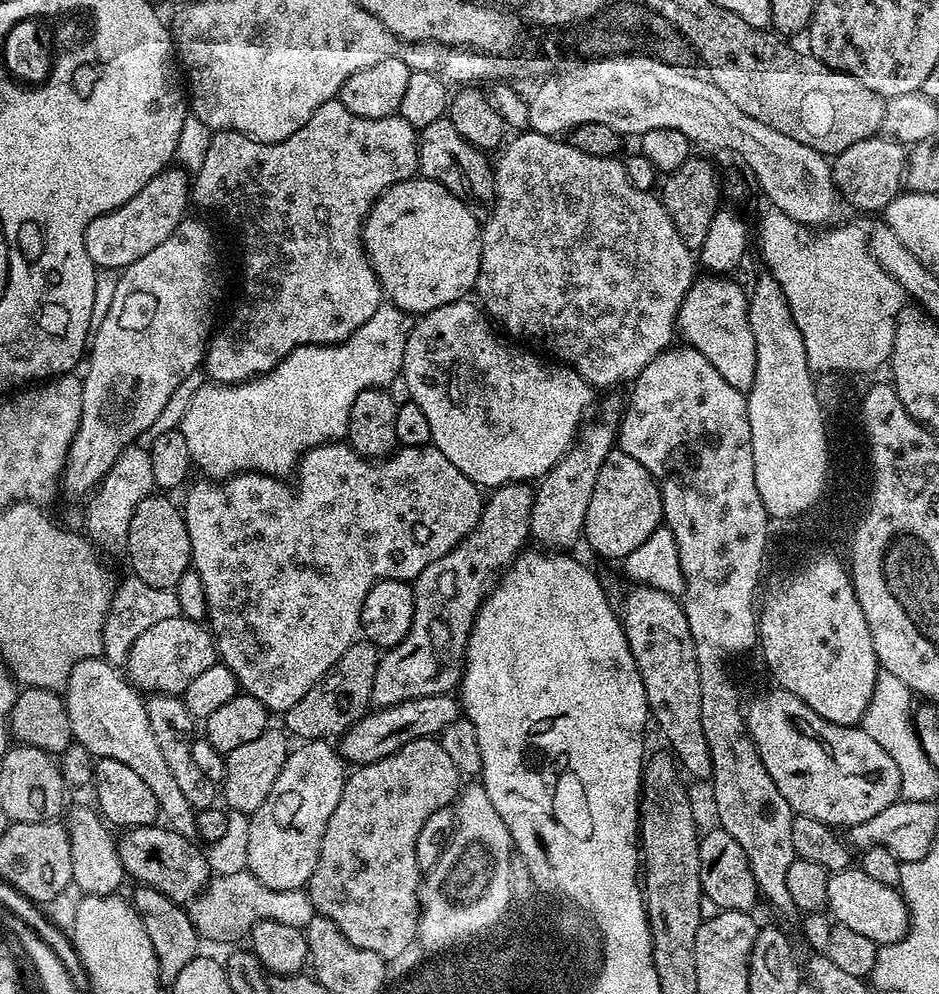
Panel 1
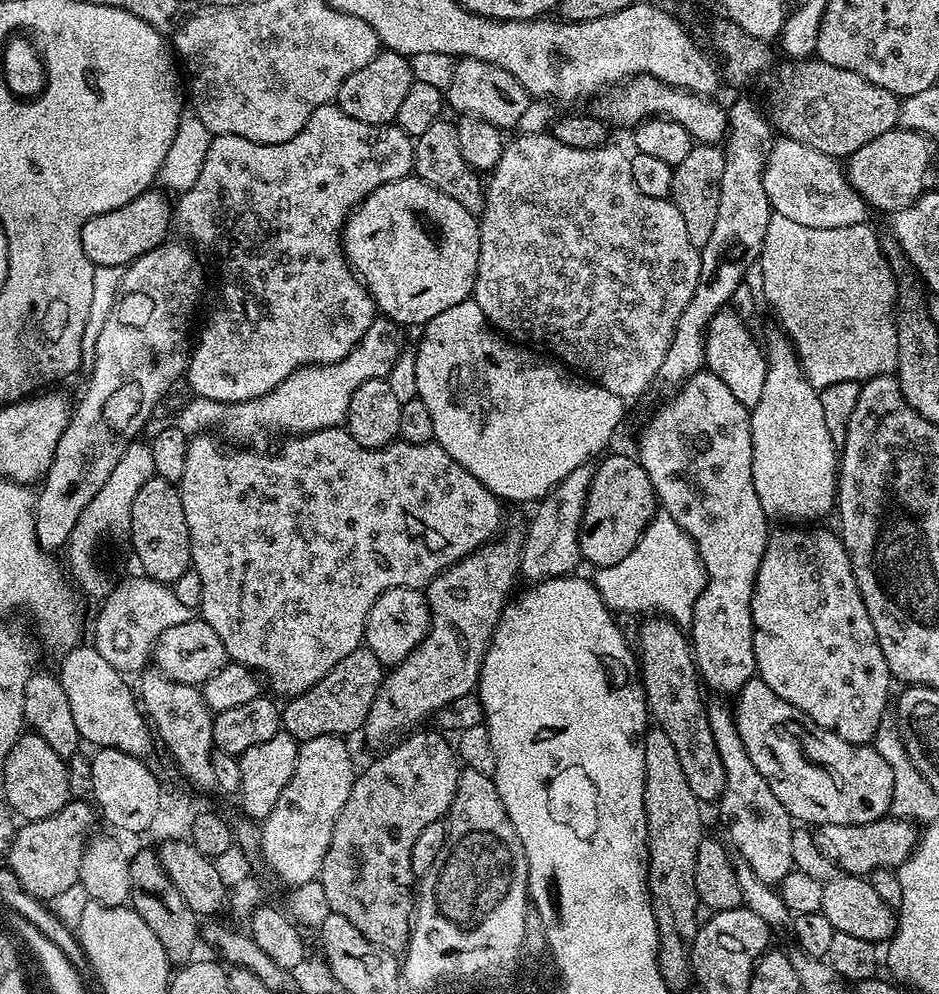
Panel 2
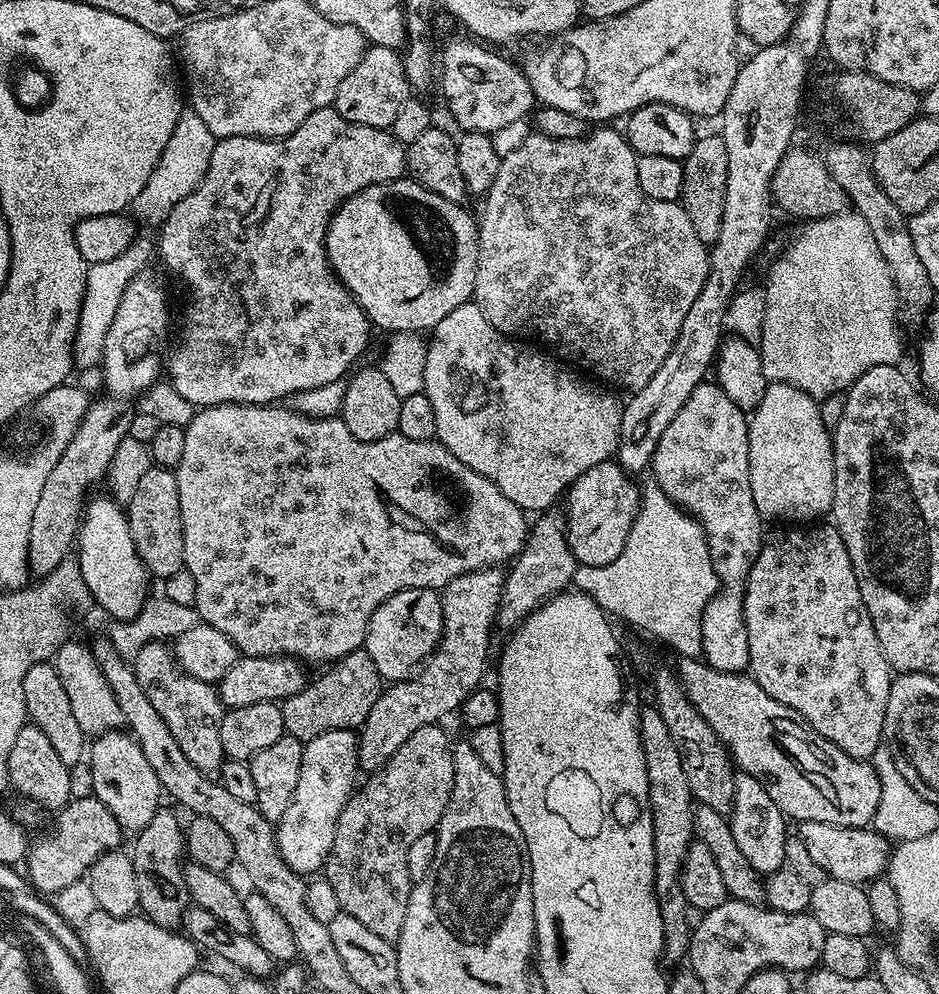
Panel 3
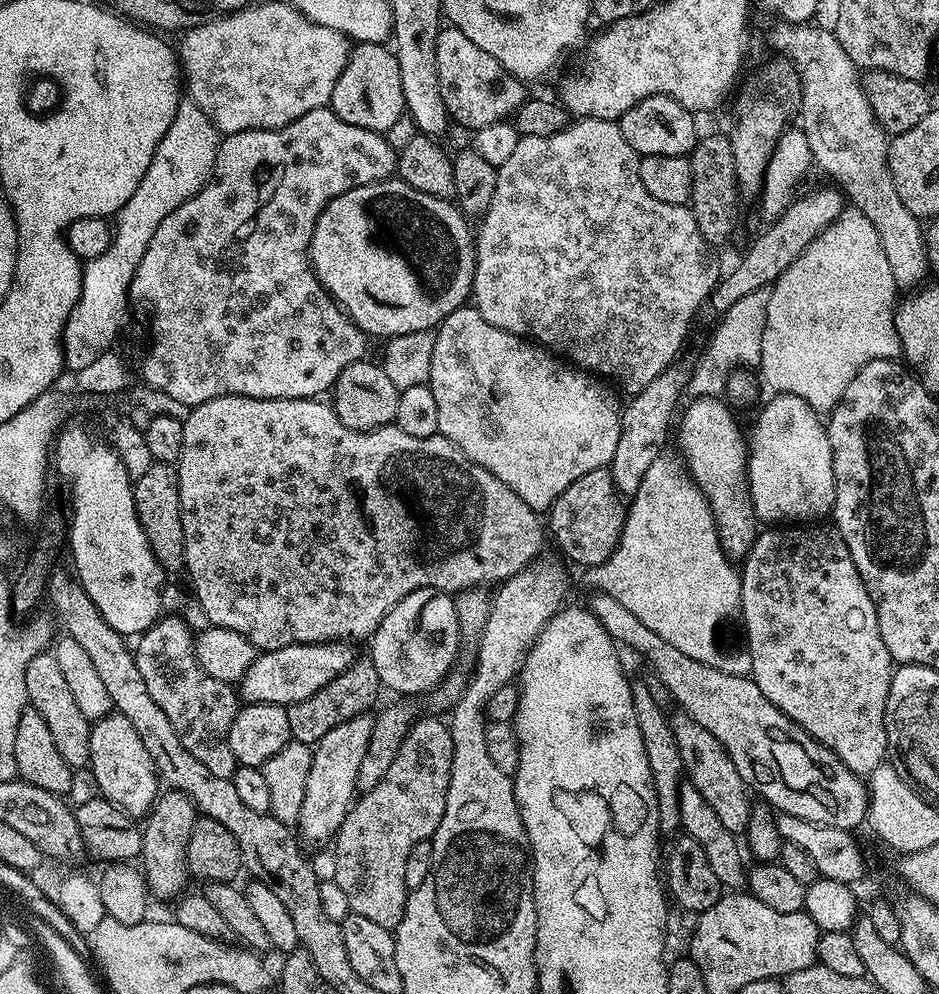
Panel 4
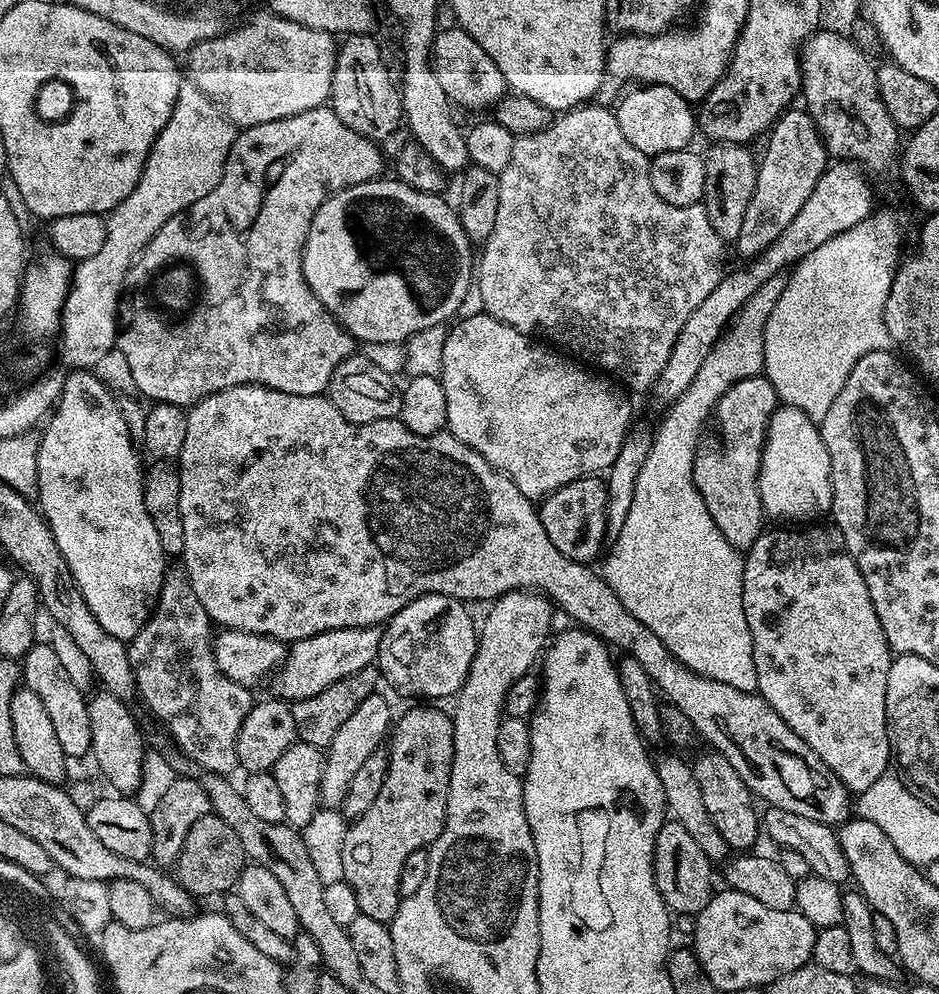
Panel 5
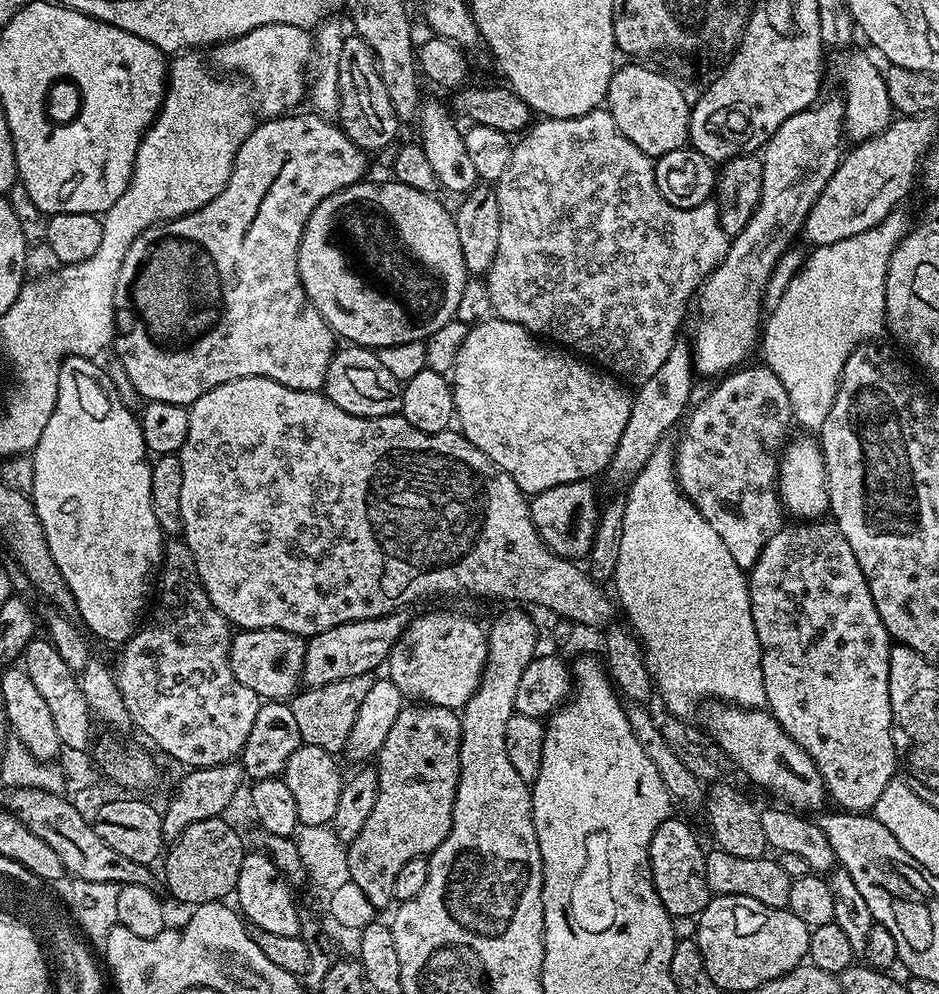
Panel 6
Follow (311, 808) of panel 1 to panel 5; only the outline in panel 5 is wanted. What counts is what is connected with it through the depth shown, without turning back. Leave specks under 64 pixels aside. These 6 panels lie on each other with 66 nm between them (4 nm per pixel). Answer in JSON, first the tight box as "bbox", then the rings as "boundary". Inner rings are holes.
{"bbox":[318,695,394,805],"boundary":[[[380,695],[368,696],[366,702],[362,702],[362,706],[358,706],[358,710],[354,710],[354,714],[350,714],[350,718],[342,722],[342,726],[338,726],[338,734],[334,734],[334,738],[328,743],[318,793],[319,799],[325,805],[343,805],[346,790],[350,790],[350,782],[362,767],[362,762],[366,762],[366,758],[370,758],[370,754],[374,754],[374,750],[385,743],[394,724],[394,712],[392,716],[392,708],[388,705],[387,698]]]}

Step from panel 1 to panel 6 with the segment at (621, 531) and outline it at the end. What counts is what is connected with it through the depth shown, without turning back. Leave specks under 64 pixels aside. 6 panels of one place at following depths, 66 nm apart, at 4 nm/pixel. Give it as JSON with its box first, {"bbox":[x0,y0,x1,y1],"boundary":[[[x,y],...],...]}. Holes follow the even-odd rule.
{"bbox":[528,480,601,562],"boundary":[[[592,480],[566,482],[562,486],[550,486],[550,490],[535,493],[528,509],[534,526],[544,545],[554,554],[573,562],[587,557],[594,542],[596,521],[600,519],[601,505],[596,505],[596,492]]]}

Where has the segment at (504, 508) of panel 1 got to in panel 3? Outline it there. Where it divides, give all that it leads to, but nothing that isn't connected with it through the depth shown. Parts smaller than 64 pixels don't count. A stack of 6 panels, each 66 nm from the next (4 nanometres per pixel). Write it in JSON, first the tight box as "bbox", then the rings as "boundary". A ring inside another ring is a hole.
{"bbox":[356,567,505,774],"boundary":[[[499,567],[479,568],[454,578],[440,592],[444,615],[444,637],[440,647],[424,661],[422,667],[407,680],[389,683],[381,691],[378,702],[370,706],[363,724],[358,729],[356,762],[364,774],[377,772],[394,750],[427,724],[440,724],[443,716],[459,709],[471,692],[481,687],[484,667],[488,664],[488,647],[492,644],[492,624],[497,623],[496,611],[504,592],[505,573]]]}

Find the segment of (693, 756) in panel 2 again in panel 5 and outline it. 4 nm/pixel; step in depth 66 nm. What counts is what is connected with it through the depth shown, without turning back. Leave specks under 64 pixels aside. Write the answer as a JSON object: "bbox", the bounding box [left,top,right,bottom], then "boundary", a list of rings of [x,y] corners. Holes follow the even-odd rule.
{"bbox":[691,750,762,849],"boundary":[[[715,750],[707,751],[702,753],[691,765],[694,777],[698,780],[699,789],[702,790],[707,813],[714,820],[714,825],[722,834],[729,849],[755,849],[752,847],[755,846],[756,839],[762,836],[762,820],[758,815],[758,808],[756,812],[757,801],[754,799],[752,791],[746,786],[742,774],[738,774],[738,770],[734,770],[734,766],[730,766],[730,762],[726,762],[722,753]]]}

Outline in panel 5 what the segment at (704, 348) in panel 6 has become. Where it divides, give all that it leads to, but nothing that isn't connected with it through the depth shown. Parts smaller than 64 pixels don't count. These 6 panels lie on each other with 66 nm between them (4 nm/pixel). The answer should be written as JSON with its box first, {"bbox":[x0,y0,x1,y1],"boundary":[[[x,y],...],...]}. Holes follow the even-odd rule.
{"bbox":[734,110,830,258],"boundary":[[[789,110],[772,125],[767,133],[768,145],[764,148],[756,169],[756,185],[750,198],[750,206],[746,206],[746,215],[742,221],[742,230],[738,230],[738,238],[734,248],[743,258],[751,258],[762,254],[766,246],[770,246],[790,226],[790,221],[802,210],[806,198],[810,198],[814,186],[818,186],[818,178],[830,166],[830,157],[824,140],[816,124],[808,116],[807,111]]]}

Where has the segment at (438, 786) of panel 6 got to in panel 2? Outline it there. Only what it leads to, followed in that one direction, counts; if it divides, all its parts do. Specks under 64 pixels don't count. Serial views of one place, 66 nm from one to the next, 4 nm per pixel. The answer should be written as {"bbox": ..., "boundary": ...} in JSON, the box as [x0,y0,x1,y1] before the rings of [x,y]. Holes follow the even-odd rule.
{"bbox":[318,731,462,950],"boundary":[[[413,731],[393,743],[380,754],[385,756],[378,757],[365,772],[361,771],[357,775],[356,781],[352,783],[350,798],[346,798],[346,806],[342,806],[338,822],[334,822],[330,850],[326,850],[318,877],[326,893],[326,902],[330,902],[330,912],[342,914],[342,918],[351,922],[366,938],[370,938],[370,942],[393,950],[403,949],[407,945],[408,933],[412,930],[414,889],[418,878],[412,869],[410,850],[414,850],[418,834],[422,834],[430,822],[447,817],[462,771],[458,753],[443,731],[420,731]]]}

